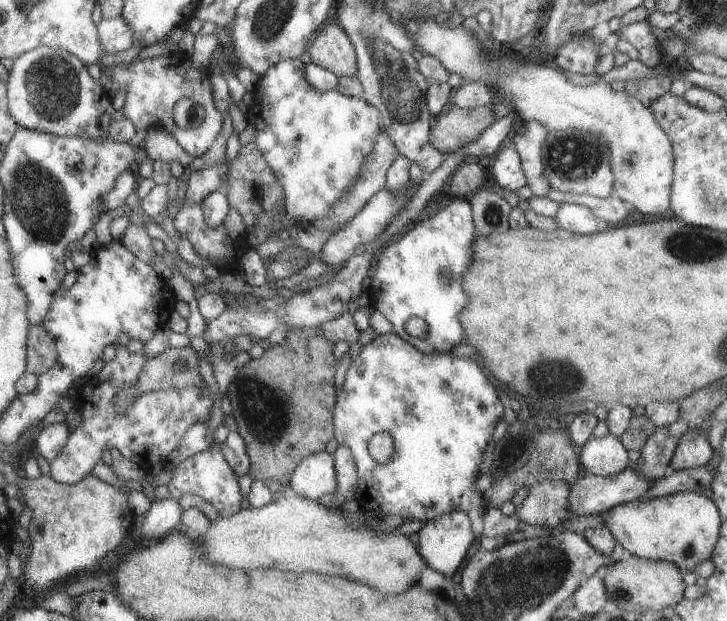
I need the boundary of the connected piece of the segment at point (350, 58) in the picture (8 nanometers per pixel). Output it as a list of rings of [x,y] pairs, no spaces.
[[[337,22],[323,26],[308,52],[312,63],[331,70],[340,78],[357,73],[358,59],[353,42]]]

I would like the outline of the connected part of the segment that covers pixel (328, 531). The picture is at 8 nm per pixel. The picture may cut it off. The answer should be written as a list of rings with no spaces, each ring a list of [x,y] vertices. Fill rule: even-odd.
[[[287,495],[276,499],[260,508],[249,507],[229,517],[218,516],[213,519],[209,528],[199,535],[193,535],[197,548],[204,560],[215,567],[225,566],[230,570],[247,570],[247,568],[271,568],[277,566],[281,570],[293,572],[327,572],[355,578],[359,582],[367,582],[367,586],[379,586],[383,594],[404,592],[417,583],[420,571],[425,568],[423,560],[418,556],[414,538],[406,538],[395,532],[374,534],[365,528],[364,523],[349,526],[342,518],[343,512],[333,514],[331,508],[321,506],[315,500],[299,495]]]

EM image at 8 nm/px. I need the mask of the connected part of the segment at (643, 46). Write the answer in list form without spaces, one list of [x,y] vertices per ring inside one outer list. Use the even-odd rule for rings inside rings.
[[[638,21],[626,26],[620,26],[616,32],[618,38],[623,38],[635,47],[639,53],[638,60],[649,70],[657,71],[663,64],[662,48],[658,40],[647,30],[643,21]]]

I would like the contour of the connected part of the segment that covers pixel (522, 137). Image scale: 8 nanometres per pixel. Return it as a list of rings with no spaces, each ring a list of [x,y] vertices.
[[[537,122],[519,124],[515,134],[510,139],[513,141],[514,150],[517,152],[520,168],[526,179],[526,185],[535,197],[543,197],[548,186],[543,175],[540,162],[540,147],[547,130]]]

